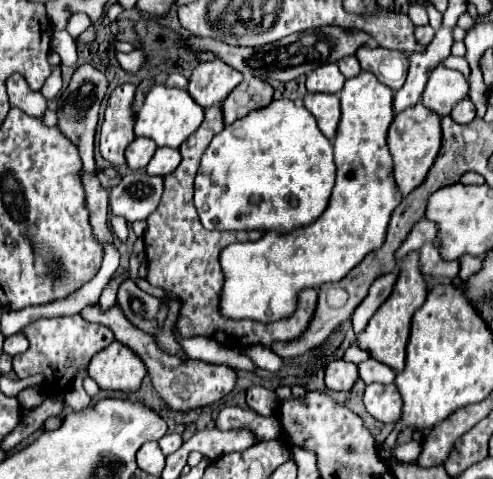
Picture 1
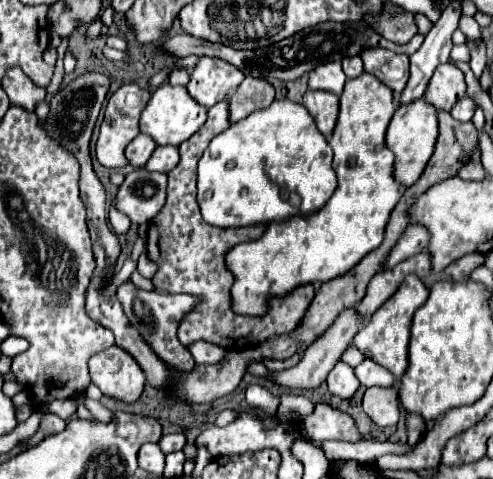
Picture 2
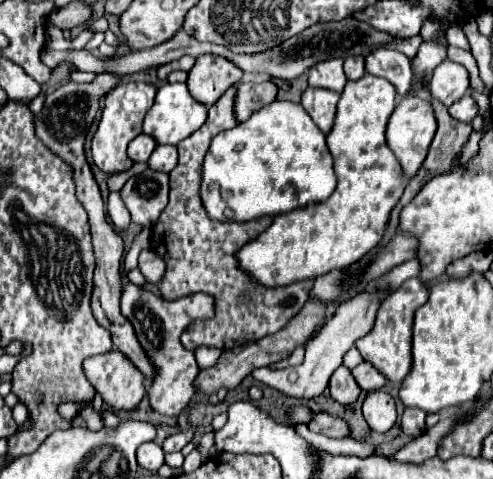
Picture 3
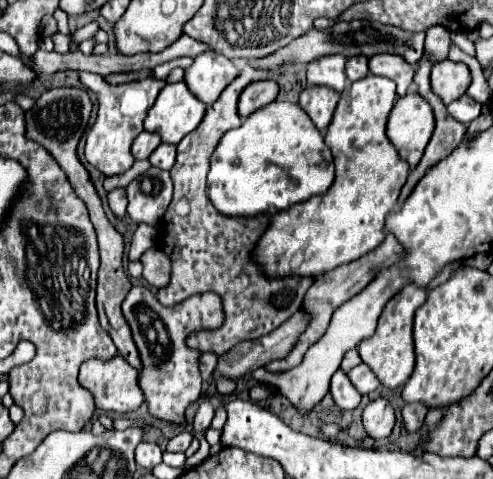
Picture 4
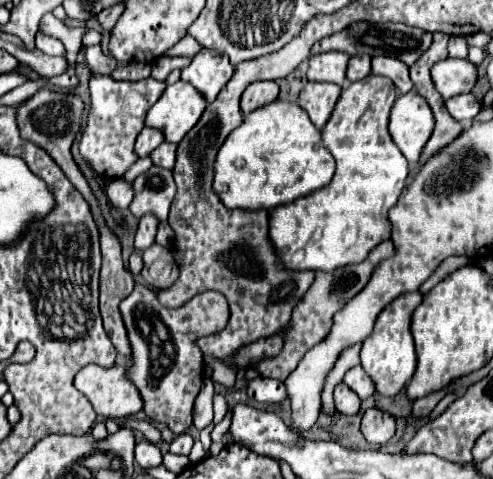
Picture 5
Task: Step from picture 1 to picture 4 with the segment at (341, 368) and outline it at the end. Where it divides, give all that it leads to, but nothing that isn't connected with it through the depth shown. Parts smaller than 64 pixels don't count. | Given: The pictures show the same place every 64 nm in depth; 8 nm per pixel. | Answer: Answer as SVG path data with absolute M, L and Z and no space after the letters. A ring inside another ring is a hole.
M338 370L332 376L330 394L340 410L356 410L360 404L360 398L362 398L360 392L356 392L356 388L352 388L352 384L348 384L348 376L342 370Z

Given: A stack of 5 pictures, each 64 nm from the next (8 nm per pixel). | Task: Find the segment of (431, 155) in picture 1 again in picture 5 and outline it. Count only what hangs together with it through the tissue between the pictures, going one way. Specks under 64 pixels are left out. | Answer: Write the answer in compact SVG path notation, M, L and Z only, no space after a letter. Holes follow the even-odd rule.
M410 90L394 102L390 112L390 136L406 160L410 160L410 164L420 160L422 148L428 142L432 128L432 110L416 90Z

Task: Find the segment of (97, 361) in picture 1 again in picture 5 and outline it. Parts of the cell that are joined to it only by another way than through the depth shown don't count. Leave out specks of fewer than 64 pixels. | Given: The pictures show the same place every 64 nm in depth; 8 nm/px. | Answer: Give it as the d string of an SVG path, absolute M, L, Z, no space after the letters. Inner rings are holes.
M88 364L76 374L74 386L88 398L94 412L104 420L126 418L142 410L140 394L136 392L136 386L126 380L122 364L112 368Z

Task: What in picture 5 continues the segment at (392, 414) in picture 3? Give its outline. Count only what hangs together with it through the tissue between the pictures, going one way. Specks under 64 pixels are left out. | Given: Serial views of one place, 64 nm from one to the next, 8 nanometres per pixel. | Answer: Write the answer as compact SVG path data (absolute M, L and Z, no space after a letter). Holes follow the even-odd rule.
M370 408L362 416L362 434L370 444L386 444L396 432L396 420L380 410L380 408Z

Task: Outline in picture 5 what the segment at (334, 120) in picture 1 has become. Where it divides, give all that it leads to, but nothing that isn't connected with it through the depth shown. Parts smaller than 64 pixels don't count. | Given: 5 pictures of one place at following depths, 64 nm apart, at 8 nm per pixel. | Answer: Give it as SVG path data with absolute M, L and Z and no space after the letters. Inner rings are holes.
M308 82L300 92L298 104L308 112L312 124L316 128L322 128L328 122L340 98L340 92L342 88L332 82Z

